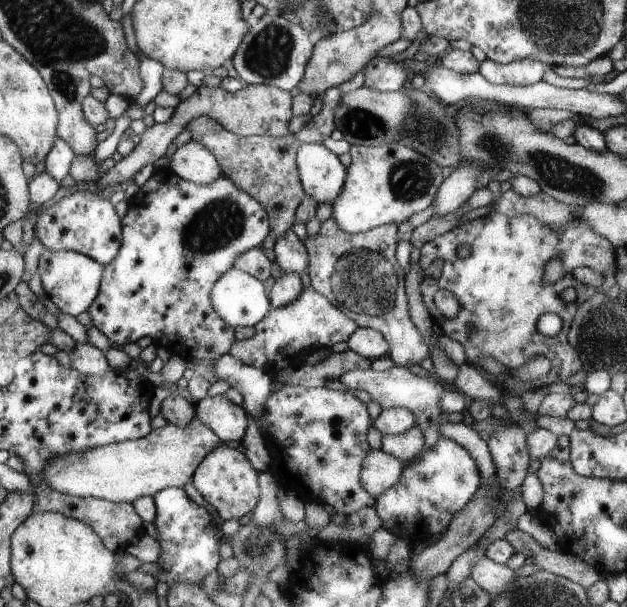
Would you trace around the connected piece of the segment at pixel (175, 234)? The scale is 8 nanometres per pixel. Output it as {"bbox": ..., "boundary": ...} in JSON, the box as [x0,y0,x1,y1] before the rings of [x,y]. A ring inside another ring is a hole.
{"bbox":[88,169,272,360],"boundary":[[[164,169],[156,172],[140,191],[140,195],[129,202],[128,212],[122,218],[125,235],[121,251],[116,260],[105,266],[101,294],[88,311],[92,325],[114,346],[124,347],[141,338],[152,338],[156,349],[162,346],[171,355],[217,360],[233,347],[235,331],[228,321],[218,316],[212,300],[213,288],[230,268],[237,266],[244,252],[263,246],[262,240],[270,234],[272,225],[268,210],[225,175],[212,184],[200,185]]]}

